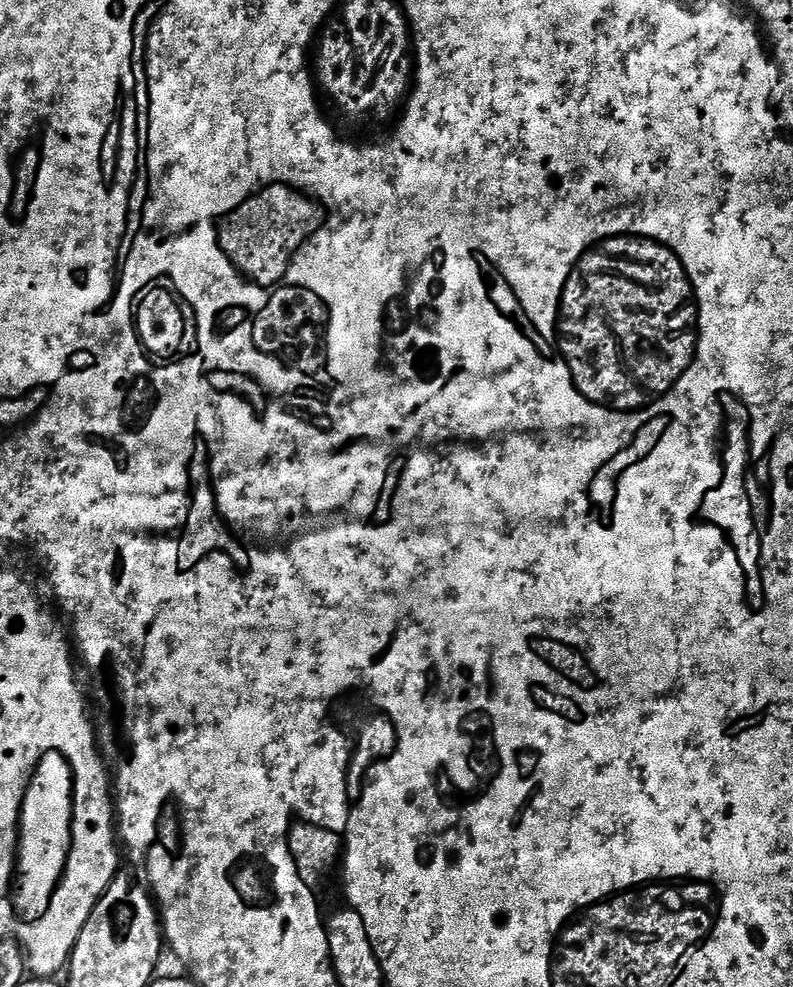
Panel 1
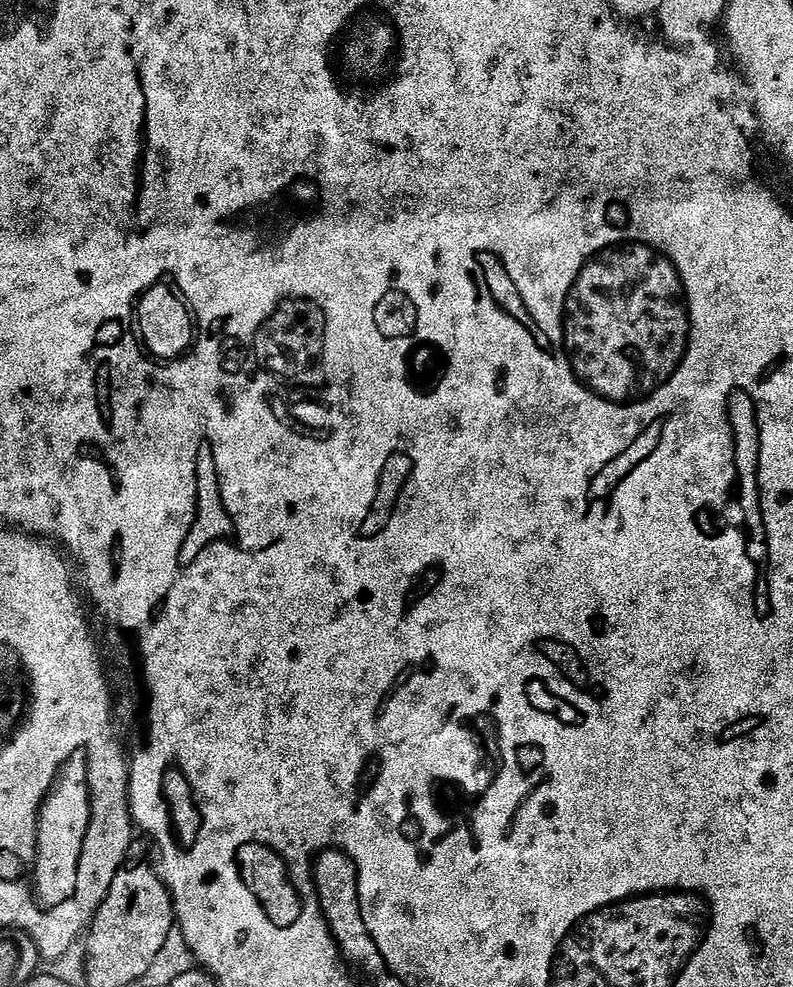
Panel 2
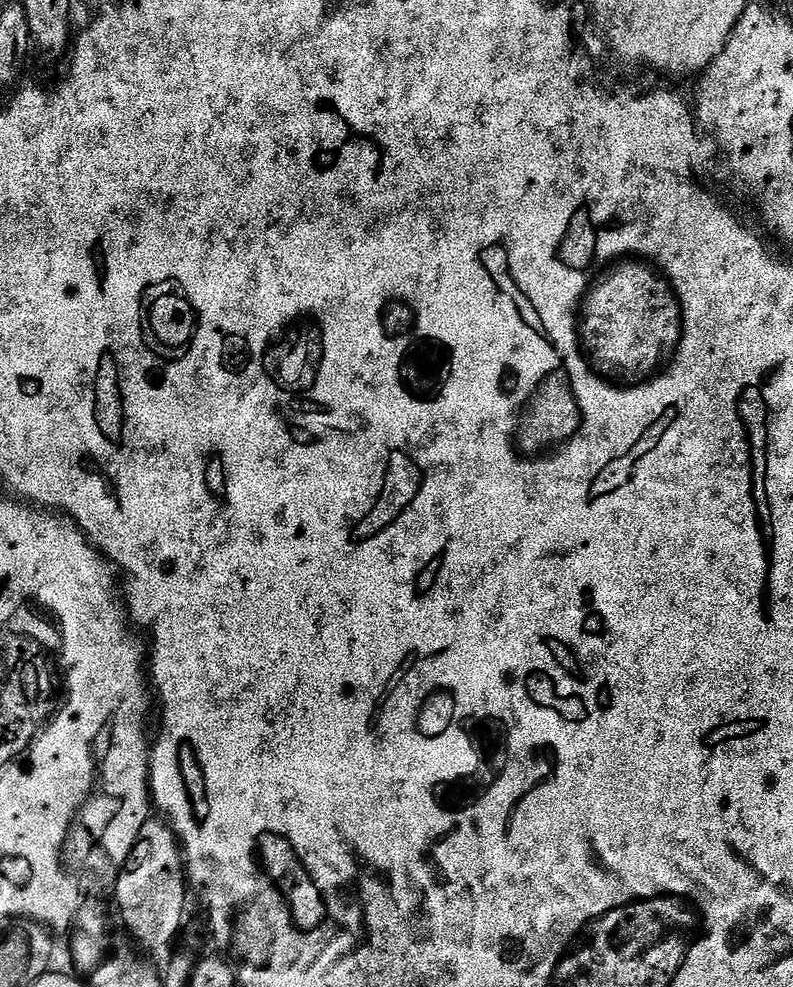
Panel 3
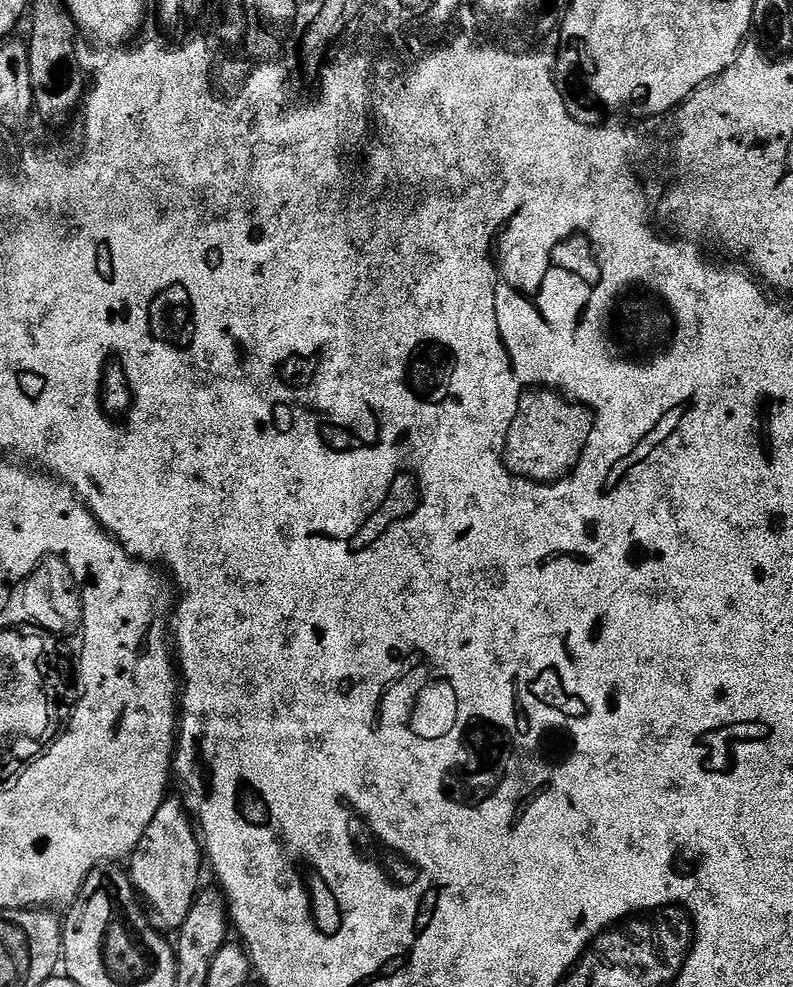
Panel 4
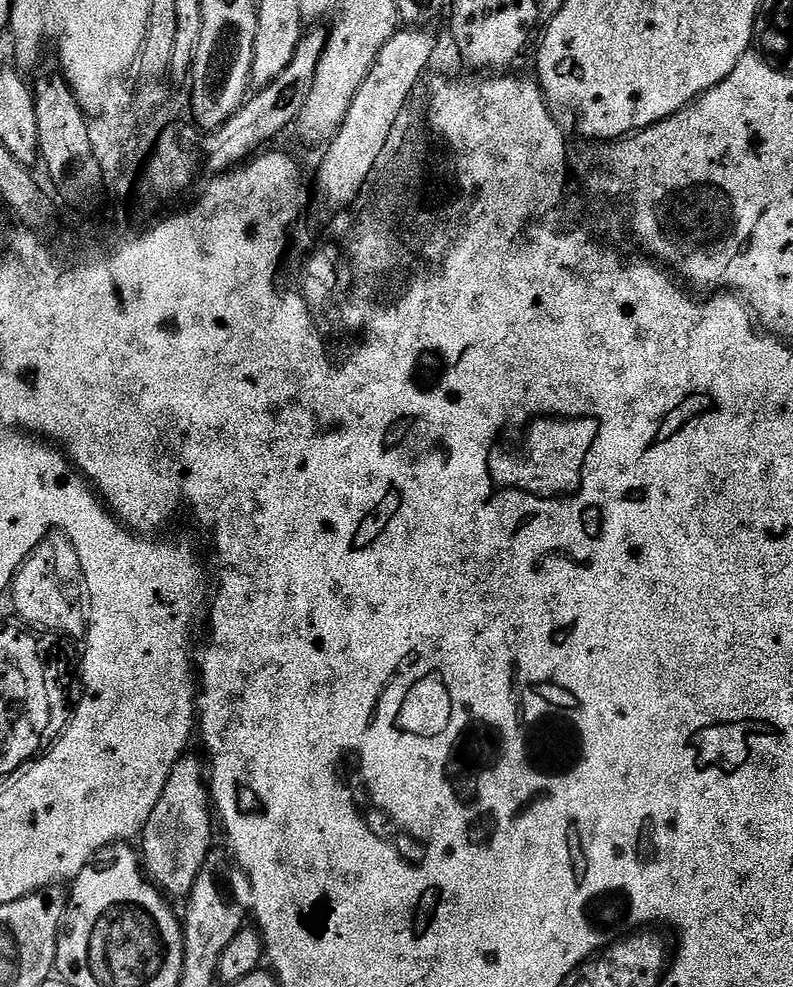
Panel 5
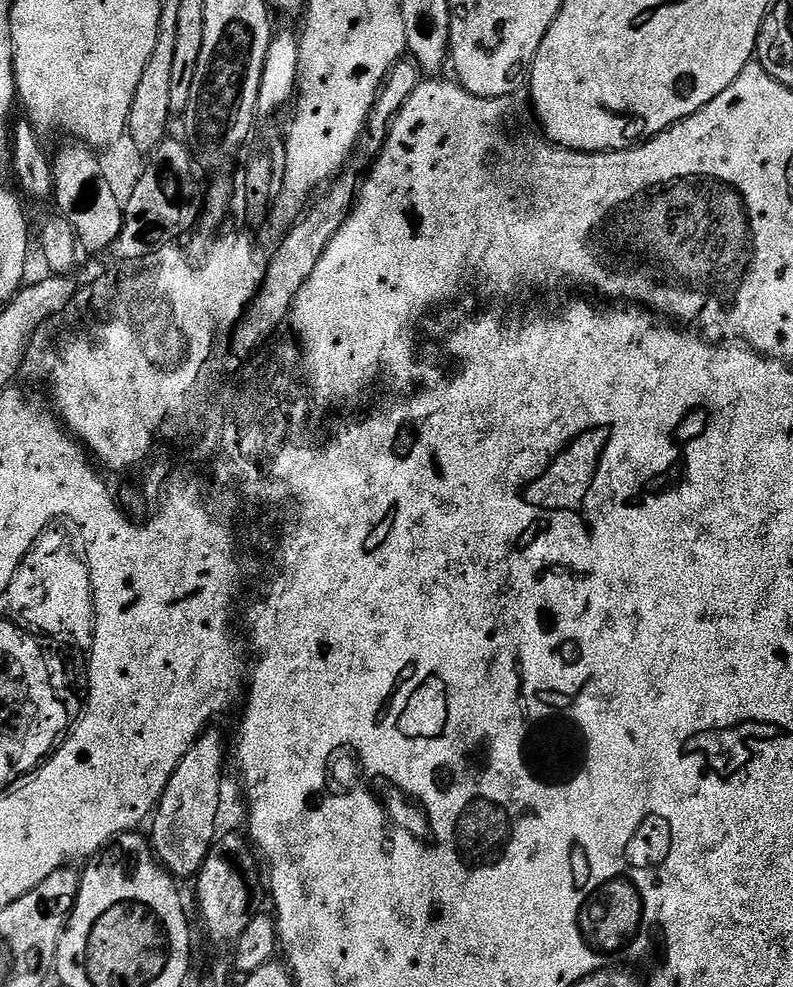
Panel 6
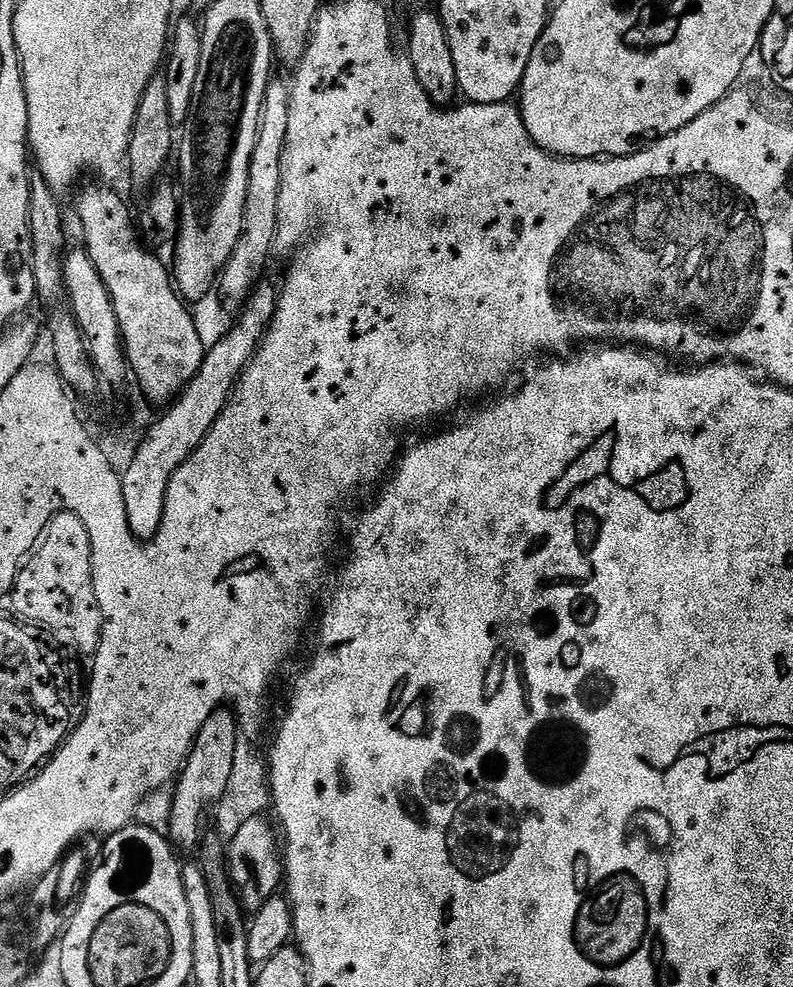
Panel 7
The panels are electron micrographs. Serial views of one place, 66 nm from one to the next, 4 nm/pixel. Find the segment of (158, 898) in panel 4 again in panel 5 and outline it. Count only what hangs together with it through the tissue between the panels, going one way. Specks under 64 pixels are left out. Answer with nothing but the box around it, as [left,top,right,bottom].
[138,754,214,898]

